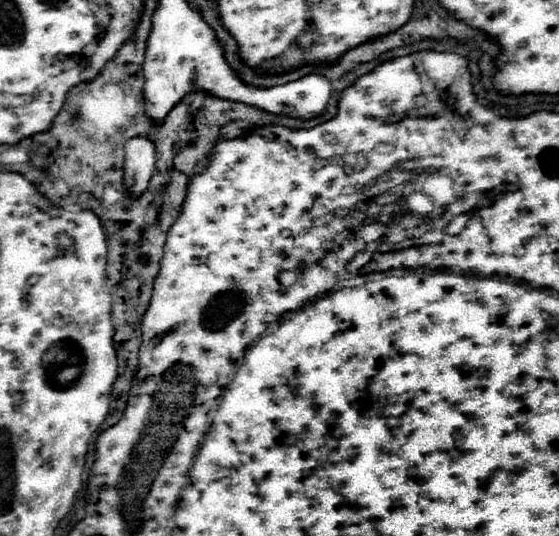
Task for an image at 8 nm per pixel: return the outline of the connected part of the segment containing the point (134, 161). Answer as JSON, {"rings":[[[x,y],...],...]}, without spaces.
{"rings":[[[134,136],[126,142],[124,150],[124,184],[130,194],[140,196],[156,168],[156,146],[148,136]]]}

